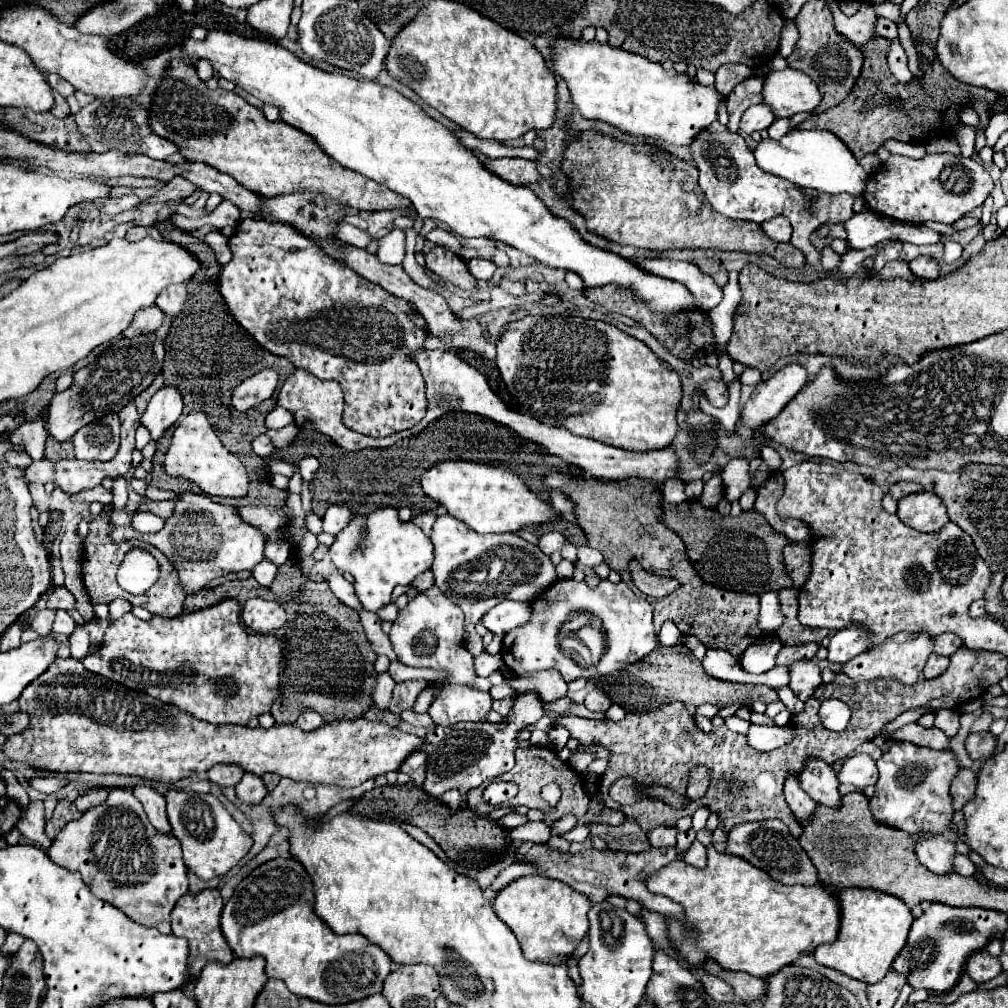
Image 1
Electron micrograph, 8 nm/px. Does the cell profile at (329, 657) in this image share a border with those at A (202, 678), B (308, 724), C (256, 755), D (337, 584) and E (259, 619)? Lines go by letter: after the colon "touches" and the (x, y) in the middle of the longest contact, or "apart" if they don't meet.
A: touches (280, 668)
B: touches (313, 711)
C: touches (345, 719)
D: touches (347, 605)
E: touches (286, 617)

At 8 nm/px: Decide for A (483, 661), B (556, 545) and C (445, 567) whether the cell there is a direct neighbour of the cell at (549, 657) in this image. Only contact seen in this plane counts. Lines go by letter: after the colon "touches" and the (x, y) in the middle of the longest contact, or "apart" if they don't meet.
A: touches (503, 659)
B: apart
C: touches (545, 590)

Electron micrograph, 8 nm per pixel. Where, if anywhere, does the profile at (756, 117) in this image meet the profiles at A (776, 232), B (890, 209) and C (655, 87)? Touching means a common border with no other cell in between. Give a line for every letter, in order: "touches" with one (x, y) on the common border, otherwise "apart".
A: apart
B: apart
C: apart

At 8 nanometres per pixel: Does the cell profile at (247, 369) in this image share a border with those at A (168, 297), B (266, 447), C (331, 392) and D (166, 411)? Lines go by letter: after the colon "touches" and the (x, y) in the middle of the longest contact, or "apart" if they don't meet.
A: touches (184, 303)
B: touches (251, 444)
C: touches (281, 386)
D: touches (180, 392)

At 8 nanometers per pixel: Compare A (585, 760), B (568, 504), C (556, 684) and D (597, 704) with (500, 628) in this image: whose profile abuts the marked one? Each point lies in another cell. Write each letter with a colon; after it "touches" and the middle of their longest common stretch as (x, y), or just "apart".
A: apart
B: apart
C: apart
D: apart

